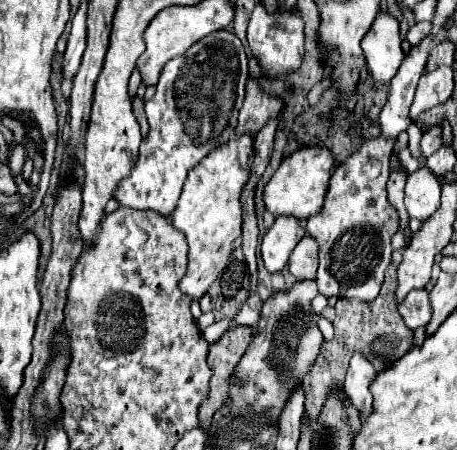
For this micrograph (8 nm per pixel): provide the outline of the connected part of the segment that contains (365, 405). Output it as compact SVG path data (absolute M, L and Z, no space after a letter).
M355 353L351 357L345 381L343 381L343 389L349 397L349 401L361 411L361 413L369 413L371 411L371 393L369 393L369 383L371 377L375 377L375 369L371 365L371 361L367 359L367 355L363 353Z

